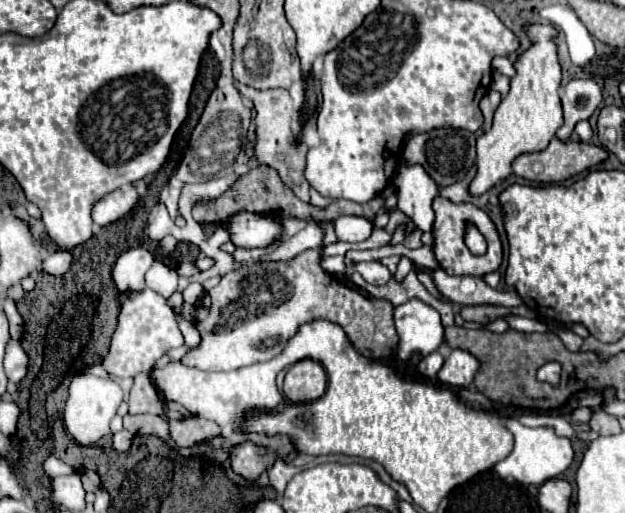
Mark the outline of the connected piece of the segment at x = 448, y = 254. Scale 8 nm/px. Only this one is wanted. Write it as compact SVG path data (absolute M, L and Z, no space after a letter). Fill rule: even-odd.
M437 197L433 201L433 211L435 211L435 225L433 225L433 235L435 235L435 255L437 255L437 261L441 263L441 269L445 269L449 275L475 275L475 277L483 277L487 273L493 273L499 269L501 261L503 261L503 245L501 245L501 239L499 239L499 233L493 225L493 221L489 219L489 215L475 207L473 203L451 203L443 197ZM465 221L473 221L483 237L487 239L487 253L477 257L477 255L471 255L467 245L465 245Z

